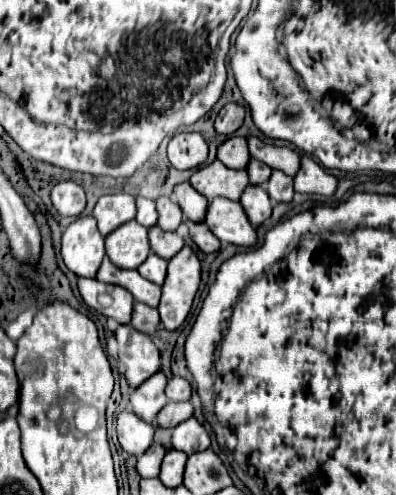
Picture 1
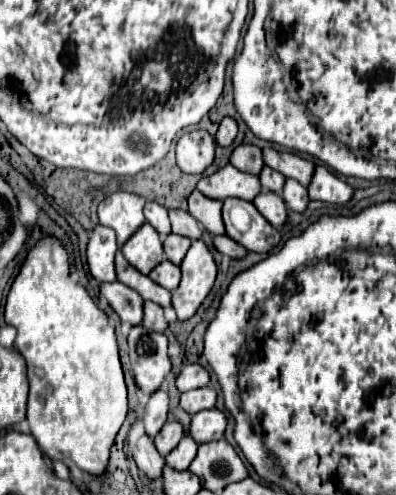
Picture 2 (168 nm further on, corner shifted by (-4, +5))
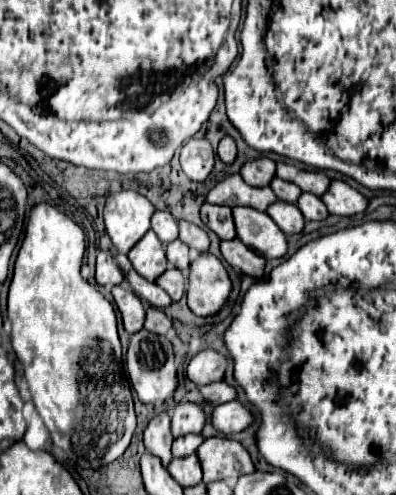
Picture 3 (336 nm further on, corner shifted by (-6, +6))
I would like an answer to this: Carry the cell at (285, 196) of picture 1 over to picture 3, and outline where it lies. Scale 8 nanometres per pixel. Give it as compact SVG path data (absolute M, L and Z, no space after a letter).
M302 193L300 199L298 199L298 207L300 207L300 211L304 213L304 217L308 221L322 221L330 215L326 205L322 203L322 199L318 199L312 193Z

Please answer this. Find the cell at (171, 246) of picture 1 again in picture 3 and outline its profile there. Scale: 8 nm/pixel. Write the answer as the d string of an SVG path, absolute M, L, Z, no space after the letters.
M178 239L166 247L166 257L168 257L168 263L180 271L186 271L190 267L190 249Z

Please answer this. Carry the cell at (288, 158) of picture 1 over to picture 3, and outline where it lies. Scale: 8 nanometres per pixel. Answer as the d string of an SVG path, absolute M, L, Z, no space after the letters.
M278 163L276 175L282 177L284 181L290 181L290 183L298 185L302 191L314 193L318 197L322 197L322 193L326 193L326 189L330 187L330 179L322 171L302 171L294 165Z

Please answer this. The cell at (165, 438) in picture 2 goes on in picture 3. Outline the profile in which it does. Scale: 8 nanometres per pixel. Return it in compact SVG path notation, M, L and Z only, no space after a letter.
M182 401L172 411L172 435L180 437L186 433L200 433L206 423L206 413L198 403Z

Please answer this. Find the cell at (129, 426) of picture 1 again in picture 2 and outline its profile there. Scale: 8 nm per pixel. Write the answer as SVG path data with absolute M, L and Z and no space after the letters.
M146 434L146 436L140 436L136 446L132 448L132 456L134 456L134 462L138 464L138 468L150 476L150 478L160 478L162 476L162 468L164 468L164 458L156 452L156 446L154 446L154 440Z

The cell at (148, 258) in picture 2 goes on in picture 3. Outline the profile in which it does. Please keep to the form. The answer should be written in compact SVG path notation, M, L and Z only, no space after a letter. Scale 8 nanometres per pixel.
M148 231L128 253L132 267L148 281L156 281L166 271L164 245L154 231Z

